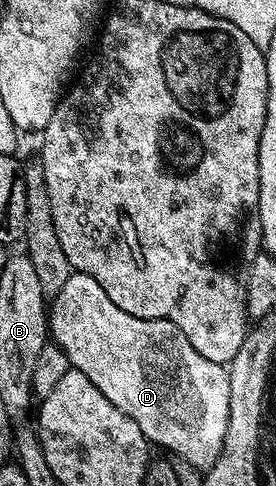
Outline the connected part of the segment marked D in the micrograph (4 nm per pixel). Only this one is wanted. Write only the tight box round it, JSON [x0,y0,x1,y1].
[49,271,230,469]

